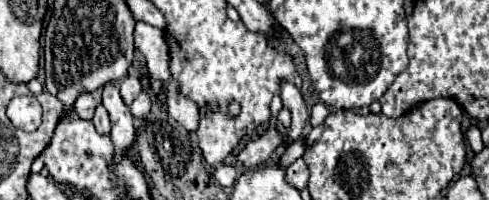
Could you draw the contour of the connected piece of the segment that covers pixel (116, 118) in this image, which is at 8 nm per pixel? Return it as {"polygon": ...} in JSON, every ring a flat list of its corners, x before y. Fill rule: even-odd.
{"polygon":[[114,83,104,85,102,89,102,105,106,107,112,123,110,139,114,143,114,163,120,163,128,151,132,149,134,143,134,125,132,125,132,115,130,107,124,103,120,97,120,91,116,89]]}

